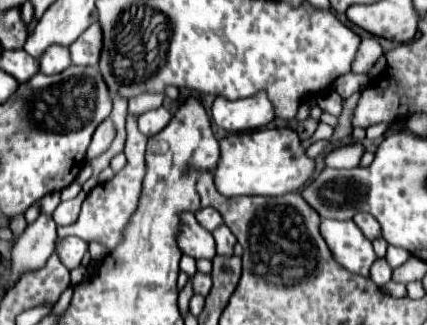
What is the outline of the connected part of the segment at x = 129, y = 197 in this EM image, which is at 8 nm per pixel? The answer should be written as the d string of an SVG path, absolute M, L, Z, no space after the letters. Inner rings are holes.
M128 115L126 119L126 157L128 157L128 165L116 173L110 181L106 181L104 185L96 185L88 197L82 203L82 211L75 223L68 227L58 227L58 239L68 237L68 235L76 235L82 237L86 243L90 241L98 241L104 243L110 251L120 243L122 239L122 229L128 225L130 215L134 213L136 205L138 205L138 197L140 197L140 189L142 189L142 179L146 173L146 165L144 165L144 151L146 151L146 137L138 131L138 117L136 115ZM104 201L104 205L102 205Z

